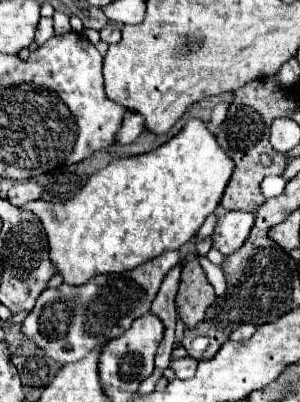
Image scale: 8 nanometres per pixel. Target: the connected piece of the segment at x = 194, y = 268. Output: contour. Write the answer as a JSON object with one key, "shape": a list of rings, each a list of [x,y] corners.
{"shape":[[[186,255],[182,267],[180,291],[176,297],[180,319],[186,327],[194,327],[204,319],[204,311],[212,303],[212,285],[208,283],[196,255]]]}

